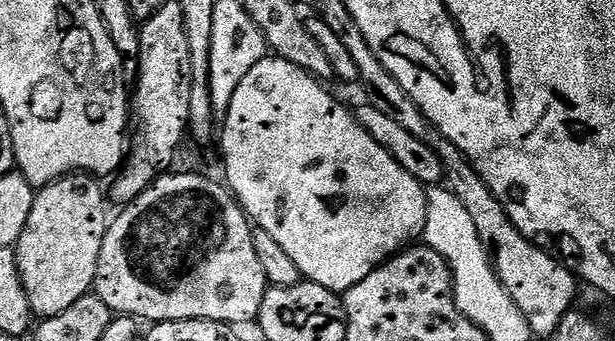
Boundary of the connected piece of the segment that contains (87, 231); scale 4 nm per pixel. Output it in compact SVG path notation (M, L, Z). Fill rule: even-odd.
M67 174L54 183L37 189L32 214L28 214L28 226L24 226L24 234L20 234L16 251L24 290L28 290L39 309L46 308L46 316L55 316L68 310L68 306L72 306L74 300L87 295L94 287L96 262L100 262L100 246L104 242L104 234L108 227L108 196L107 193L106 196L102 193L98 184L101 183L89 174Z

